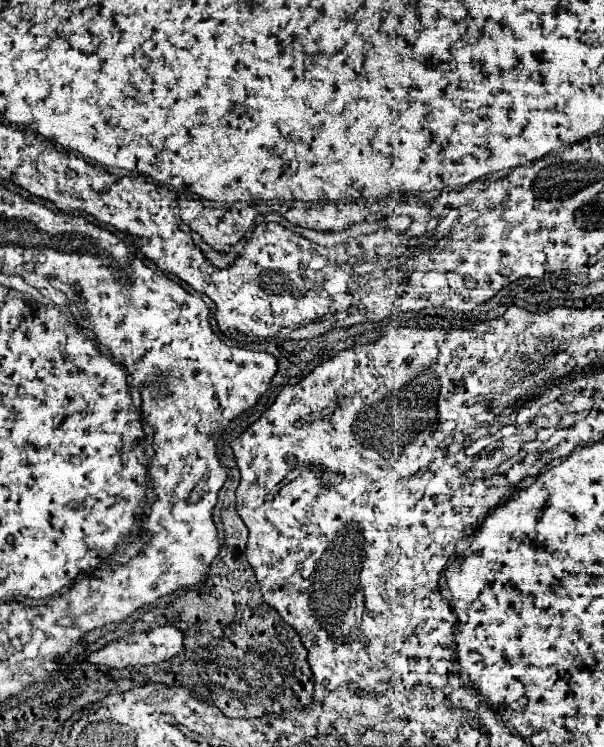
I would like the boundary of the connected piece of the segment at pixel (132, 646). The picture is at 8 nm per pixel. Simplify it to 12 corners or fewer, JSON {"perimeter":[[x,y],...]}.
{"perimeter":[[174,626],[134,632],[88,660],[112,668],[160,664],[184,646]]}

